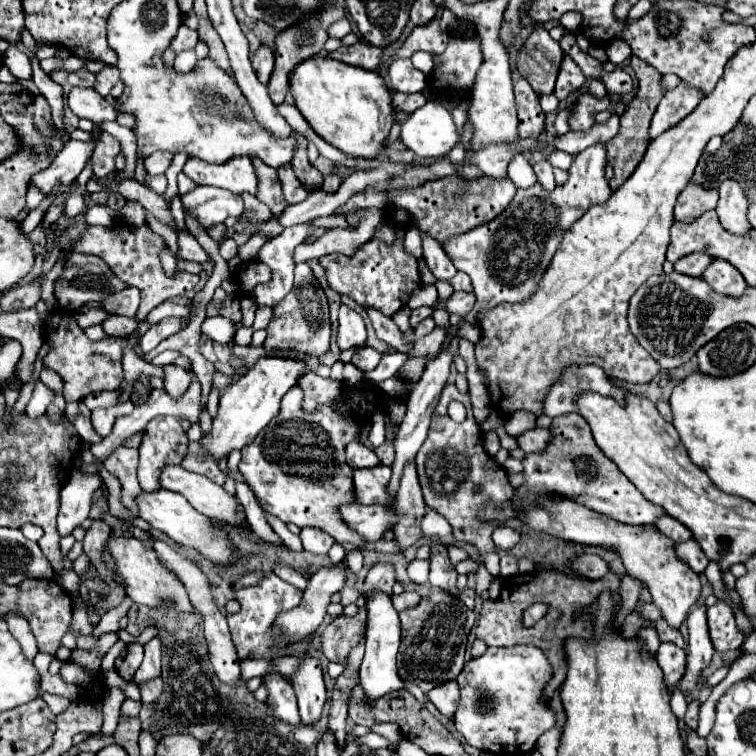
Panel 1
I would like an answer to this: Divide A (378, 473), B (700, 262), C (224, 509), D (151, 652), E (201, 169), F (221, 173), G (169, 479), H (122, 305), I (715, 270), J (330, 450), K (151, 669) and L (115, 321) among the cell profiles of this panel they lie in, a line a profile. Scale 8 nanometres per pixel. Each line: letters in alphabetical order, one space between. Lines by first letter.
A
B
C G
D K
E F
H
I
J
L

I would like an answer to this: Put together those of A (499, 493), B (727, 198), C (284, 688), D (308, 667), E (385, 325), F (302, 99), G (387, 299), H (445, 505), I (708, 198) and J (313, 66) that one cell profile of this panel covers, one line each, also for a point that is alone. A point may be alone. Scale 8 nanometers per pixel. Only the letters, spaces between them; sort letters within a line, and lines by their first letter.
A H
B
C
D
E
F J
G
I

